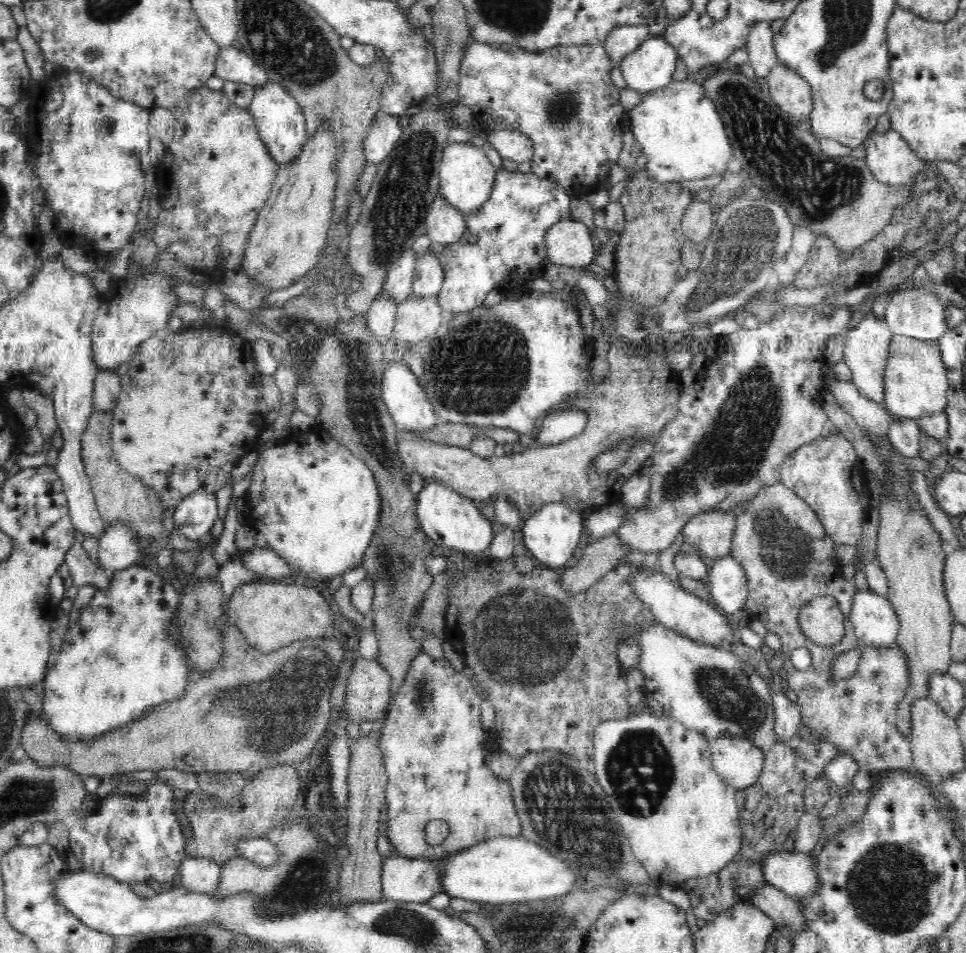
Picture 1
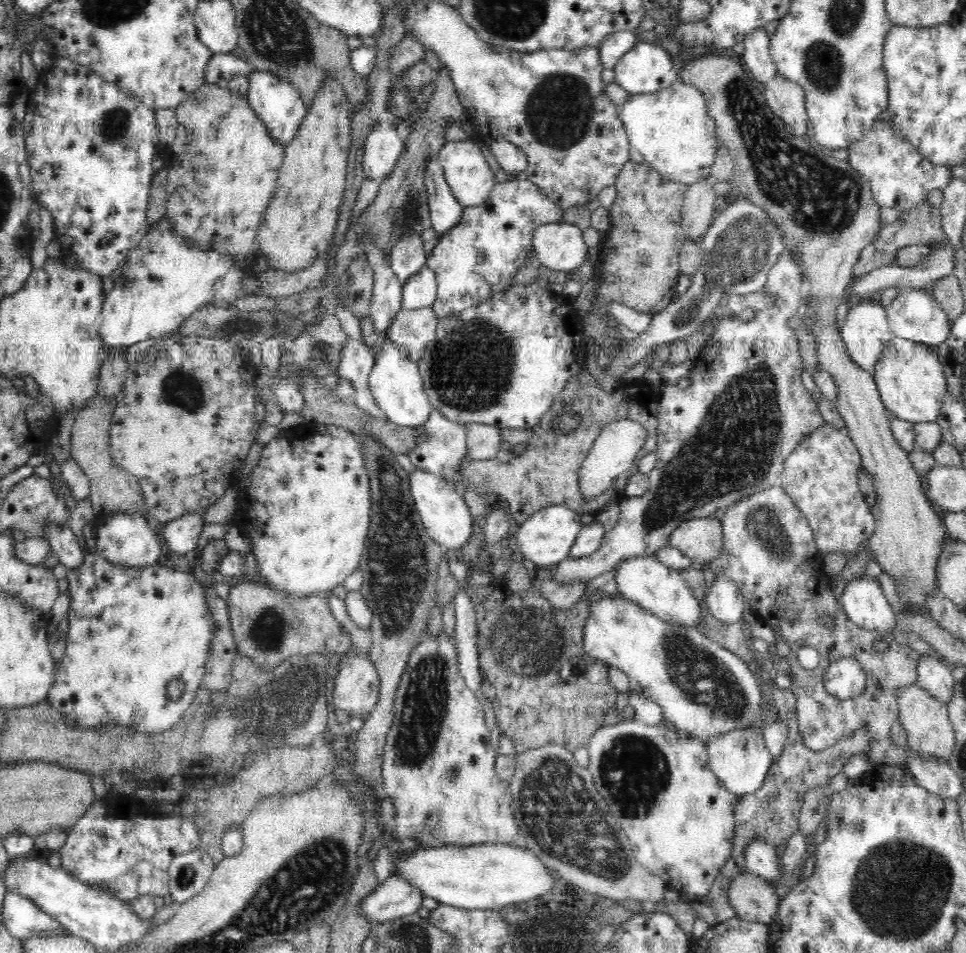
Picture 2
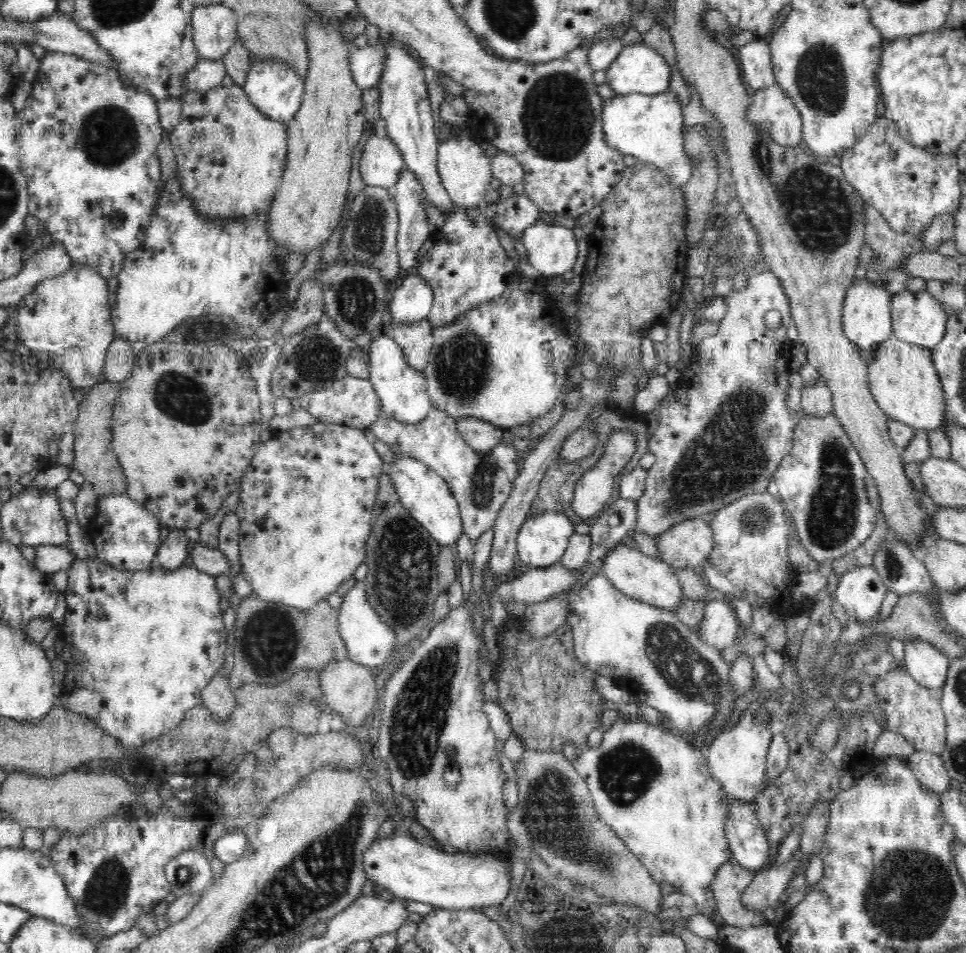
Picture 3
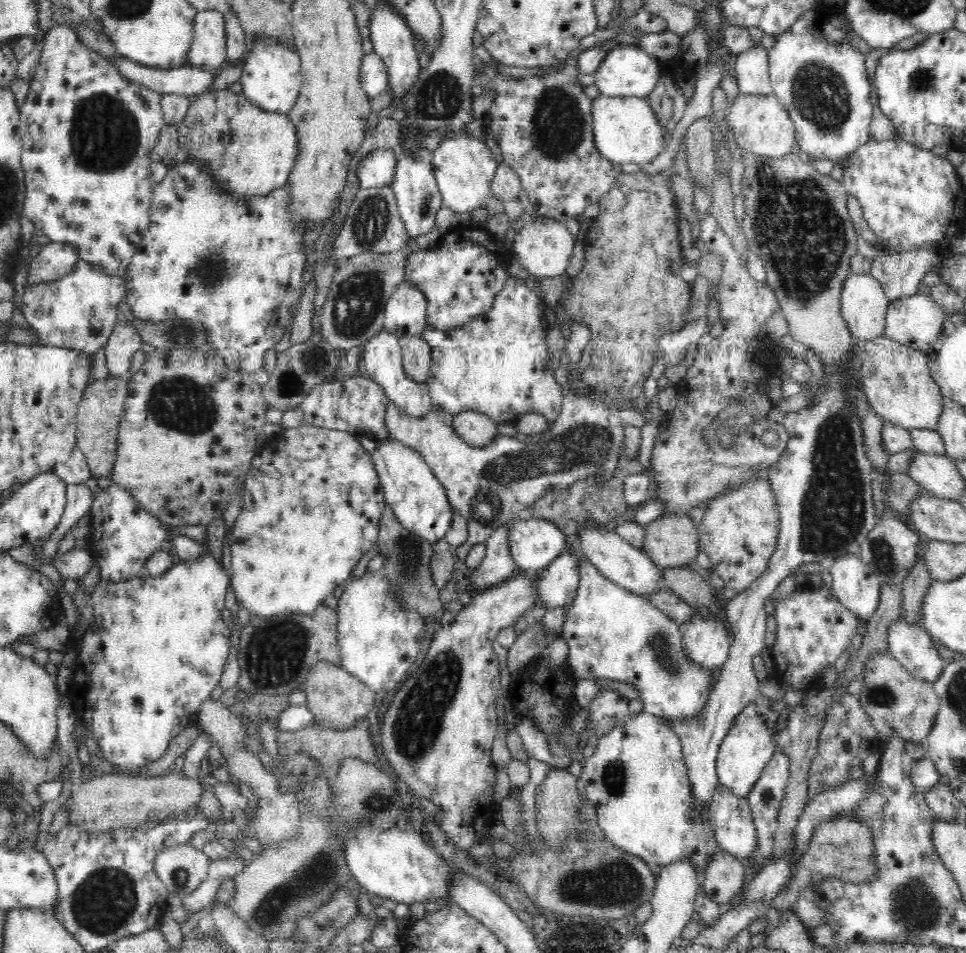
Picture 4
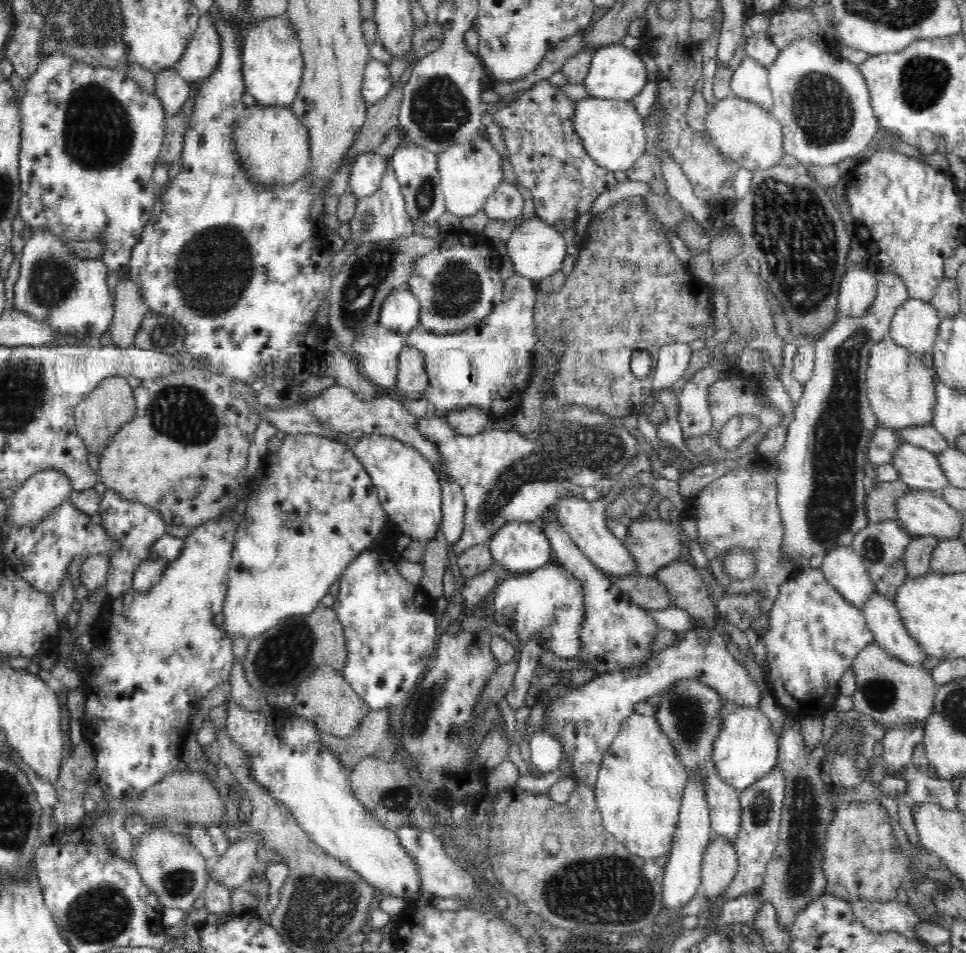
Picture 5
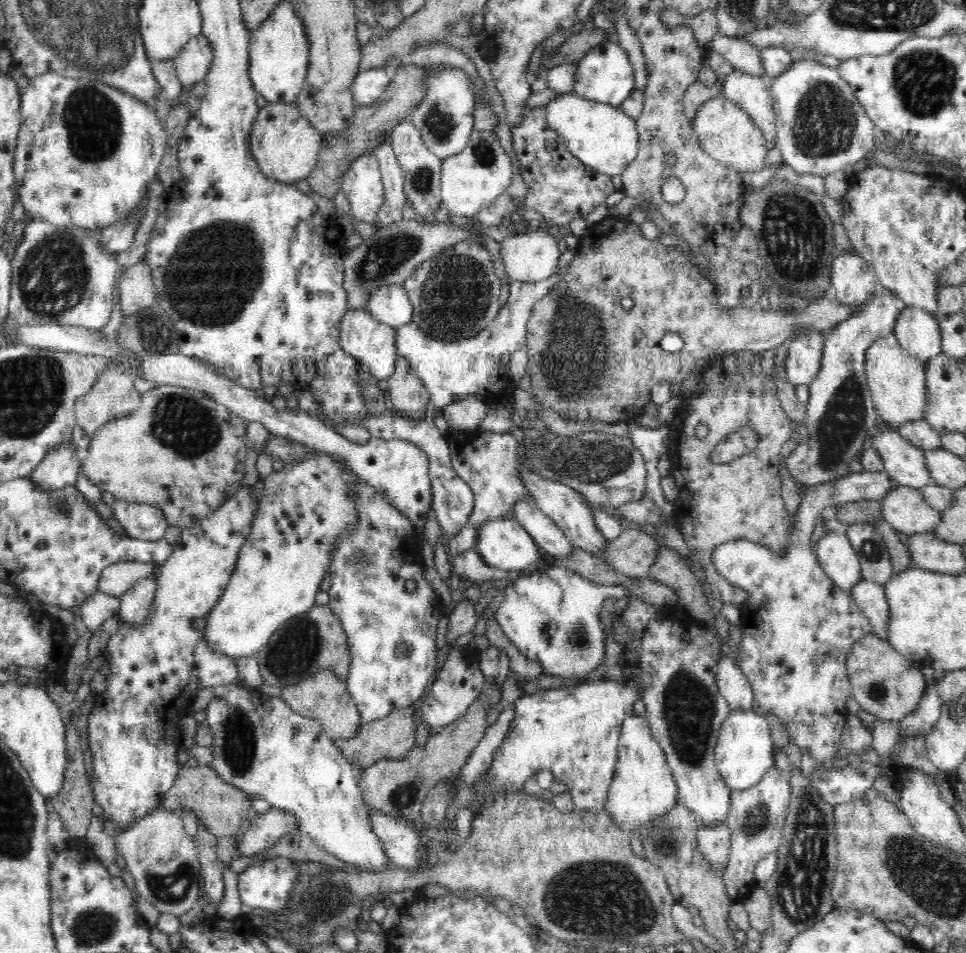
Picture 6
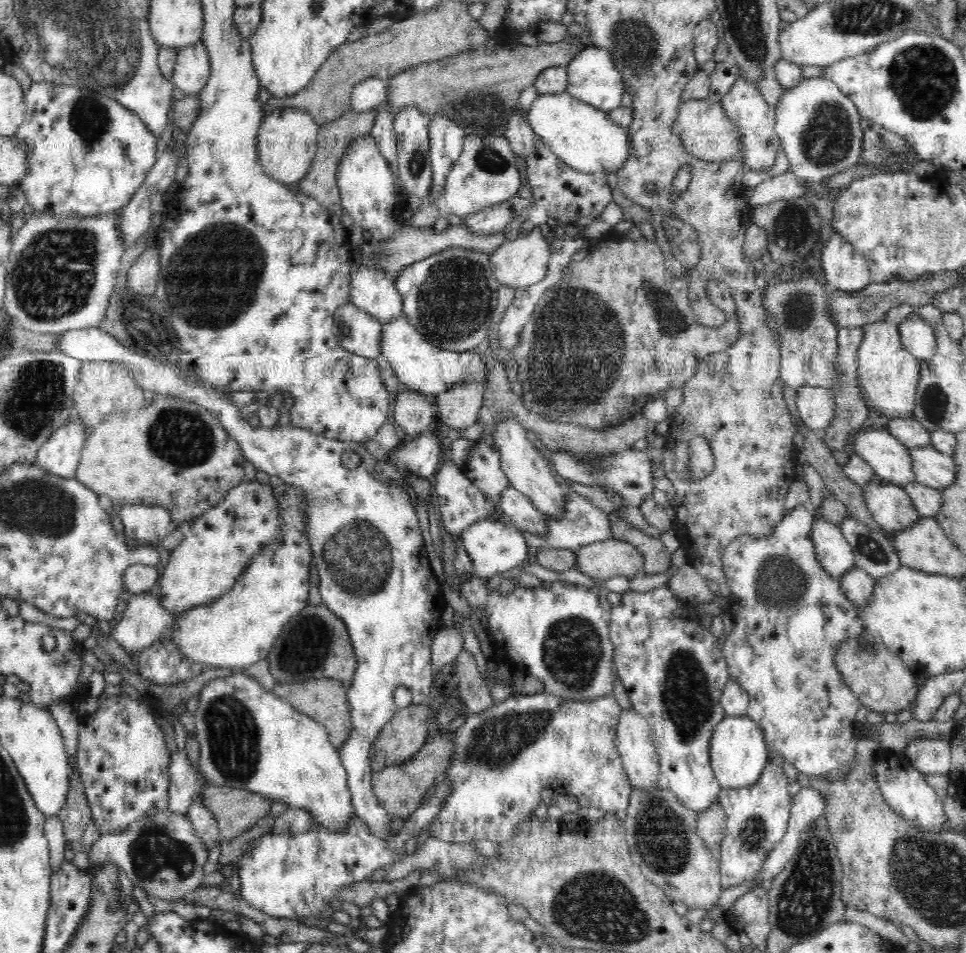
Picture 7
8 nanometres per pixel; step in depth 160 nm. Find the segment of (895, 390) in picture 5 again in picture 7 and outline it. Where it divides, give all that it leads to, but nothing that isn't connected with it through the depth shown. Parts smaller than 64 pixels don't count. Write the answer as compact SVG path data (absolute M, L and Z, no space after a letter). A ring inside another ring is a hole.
M886 318L863 325L864 338L857 350L858 380L859 385L864 388L866 398L870 406L876 412L884 412L886 416L910 417L915 407L915 394L920 378L920 360L910 354L902 345L898 325L890 324Z

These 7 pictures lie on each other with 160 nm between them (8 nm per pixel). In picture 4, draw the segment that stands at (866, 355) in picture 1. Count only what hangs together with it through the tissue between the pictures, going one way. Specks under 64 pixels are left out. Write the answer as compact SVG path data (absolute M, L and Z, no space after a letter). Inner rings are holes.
M851 272L843 285L839 305L841 306L841 315L844 317L854 340L868 342L882 336L891 300L888 300L888 297L884 295L880 281L870 273L856 274Z

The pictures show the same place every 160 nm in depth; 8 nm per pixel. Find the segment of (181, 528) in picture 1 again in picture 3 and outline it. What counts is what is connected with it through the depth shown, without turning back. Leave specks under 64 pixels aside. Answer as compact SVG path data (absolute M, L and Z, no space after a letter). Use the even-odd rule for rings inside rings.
M171 529L169 536L160 545L155 565L159 569L176 570L188 563L188 539L185 530Z

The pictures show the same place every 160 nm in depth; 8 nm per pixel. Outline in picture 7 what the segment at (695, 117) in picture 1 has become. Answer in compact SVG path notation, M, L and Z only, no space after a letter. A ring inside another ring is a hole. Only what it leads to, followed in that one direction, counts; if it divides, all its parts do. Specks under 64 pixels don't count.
M567 93L538 96L527 112L530 128L555 156L569 167L588 174L616 172L632 156L627 129L614 124L607 111L594 108Z

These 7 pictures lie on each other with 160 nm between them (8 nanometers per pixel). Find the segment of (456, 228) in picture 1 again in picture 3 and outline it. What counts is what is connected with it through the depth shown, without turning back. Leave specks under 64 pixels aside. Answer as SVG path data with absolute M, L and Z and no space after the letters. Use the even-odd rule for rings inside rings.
M389 36L382 42L385 57L383 58L383 74L379 84L381 93L379 113L386 122L387 136L391 138L396 147L400 149L406 168L410 169L416 179L422 183L426 198L432 206L438 210L444 209L454 212L456 207L449 197L447 190L442 186L441 178L437 169L437 148L439 147L436 137L434 116L428 99L428 90L423 72L423 63L420 59L410 56L407 47L400 46Z

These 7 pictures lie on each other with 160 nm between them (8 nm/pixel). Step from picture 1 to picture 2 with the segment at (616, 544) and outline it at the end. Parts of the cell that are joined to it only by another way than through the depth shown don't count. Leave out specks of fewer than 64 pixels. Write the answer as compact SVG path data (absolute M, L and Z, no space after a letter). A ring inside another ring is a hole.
M541 580L539 583L539 593L557 610L567 610L579 602L581 596L587 593L590 588L586 582L572 582L562 586L553 580Z

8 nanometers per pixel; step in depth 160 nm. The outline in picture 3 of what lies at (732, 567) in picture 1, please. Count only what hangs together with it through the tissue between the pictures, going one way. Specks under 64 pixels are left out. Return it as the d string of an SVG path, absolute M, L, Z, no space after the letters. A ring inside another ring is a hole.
M714 599L705 603L702 628L696 631L700 639L718 652L732 646L739 636L737 630L740 622L733 614L734 610L724 600Z

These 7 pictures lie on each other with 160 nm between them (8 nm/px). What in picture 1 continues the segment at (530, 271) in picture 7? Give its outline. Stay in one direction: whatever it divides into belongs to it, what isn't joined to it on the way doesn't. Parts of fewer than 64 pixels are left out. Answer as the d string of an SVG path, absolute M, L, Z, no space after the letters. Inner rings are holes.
M572 218L559 220L547 230L545 247L551 264L586 267L595 260L594 233L586 224Z

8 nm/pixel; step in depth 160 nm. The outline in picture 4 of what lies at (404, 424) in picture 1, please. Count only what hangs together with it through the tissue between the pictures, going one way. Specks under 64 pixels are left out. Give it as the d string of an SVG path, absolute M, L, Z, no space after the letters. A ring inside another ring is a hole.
M382 329L376 336L361 347L361 372L376 381L388 395L390 402L394 403L400 411L408 416L421 417L427 415L433 407L433 401L428 392L426 382L414 382L407 377L403 369L402 347L399 337L386 329Z

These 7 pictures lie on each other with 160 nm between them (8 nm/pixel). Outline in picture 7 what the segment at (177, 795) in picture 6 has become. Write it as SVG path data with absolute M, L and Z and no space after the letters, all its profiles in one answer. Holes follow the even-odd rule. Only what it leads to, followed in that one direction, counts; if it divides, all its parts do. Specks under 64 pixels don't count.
M203 780L199 794L216 817L221 838L227 841L259 824L273 804L272 799L260 793L220 787Z

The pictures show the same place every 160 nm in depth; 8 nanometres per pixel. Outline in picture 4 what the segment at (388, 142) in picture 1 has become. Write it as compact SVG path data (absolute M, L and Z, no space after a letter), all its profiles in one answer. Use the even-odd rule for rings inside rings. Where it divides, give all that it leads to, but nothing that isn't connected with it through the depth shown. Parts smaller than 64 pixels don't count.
M385 149L370 152L356 169L357 184L361 188L389 186L395 175L398 155Z

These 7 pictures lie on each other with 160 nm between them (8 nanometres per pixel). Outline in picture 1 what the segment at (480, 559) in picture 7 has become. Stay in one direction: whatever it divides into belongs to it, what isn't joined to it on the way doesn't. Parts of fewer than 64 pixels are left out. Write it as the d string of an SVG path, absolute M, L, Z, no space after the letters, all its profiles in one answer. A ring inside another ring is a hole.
M551 503L540 508L534 515L523 519L519 534L523 536L526 548L541 566L564 569L578 548L580 540L584 539L584 528L585 520L580 511L571 510L563 503Z

